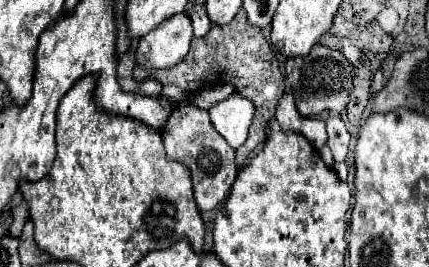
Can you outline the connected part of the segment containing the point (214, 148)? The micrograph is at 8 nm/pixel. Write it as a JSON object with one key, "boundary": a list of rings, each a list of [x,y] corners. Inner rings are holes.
{"boundary":[[[192,103],[182,109],[174,109],[162,129],[162,145],[168,159],[174,159],[190,169],[198,209],[202,213],[216,209],[226,199],[238,171],[234,165],[234,149],[214,129],[206,111]]]}

